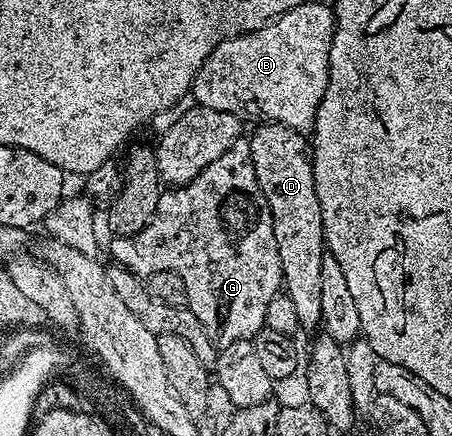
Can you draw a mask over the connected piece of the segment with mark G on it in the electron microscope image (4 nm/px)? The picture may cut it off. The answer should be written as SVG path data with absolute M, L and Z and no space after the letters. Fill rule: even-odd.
M247 140L234 143L230 152L222 152L222 156L218 156L218 160L214 160L214 164L202 168L202 172L198 172L198 176L194 176L194 180L190 180L185 186L165 189L158 200L156 215L146 224L144 230L132 237L117 237L112 243L114 243L112 254L116 257L113 259L120 264L129 261L128 254L157 254L160 257L161 268L180 277L180 282L184 285L185 300L183 299L183 301L186 303L186 309L194 312L194 316L198 316L198 324L202 324L206 336L210 336L212 345L217 348L225 348L236 342L255 339L256 335L265 329L266 310L270 308L270 302L276 298L277 294L281 293L284 284L282 260L278 260L278 240L274 240L274 220L270 216L270 204L266 204L266 196L262 192L262 188L258 188L258 176L254 172L254 156L250 152L250 144ZM224 178L228 178L228 186L220 186L223 184Z

